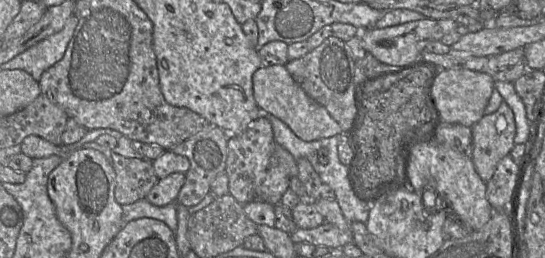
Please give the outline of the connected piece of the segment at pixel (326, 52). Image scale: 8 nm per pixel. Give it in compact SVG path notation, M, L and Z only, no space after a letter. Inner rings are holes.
M332 35L305 56L288 61L285 65L293 80L311 99L326 108L341 127L342 133L347 133L348 139L353 137L357 128L360 100L360 95L356 93L354 63L346 42Z

